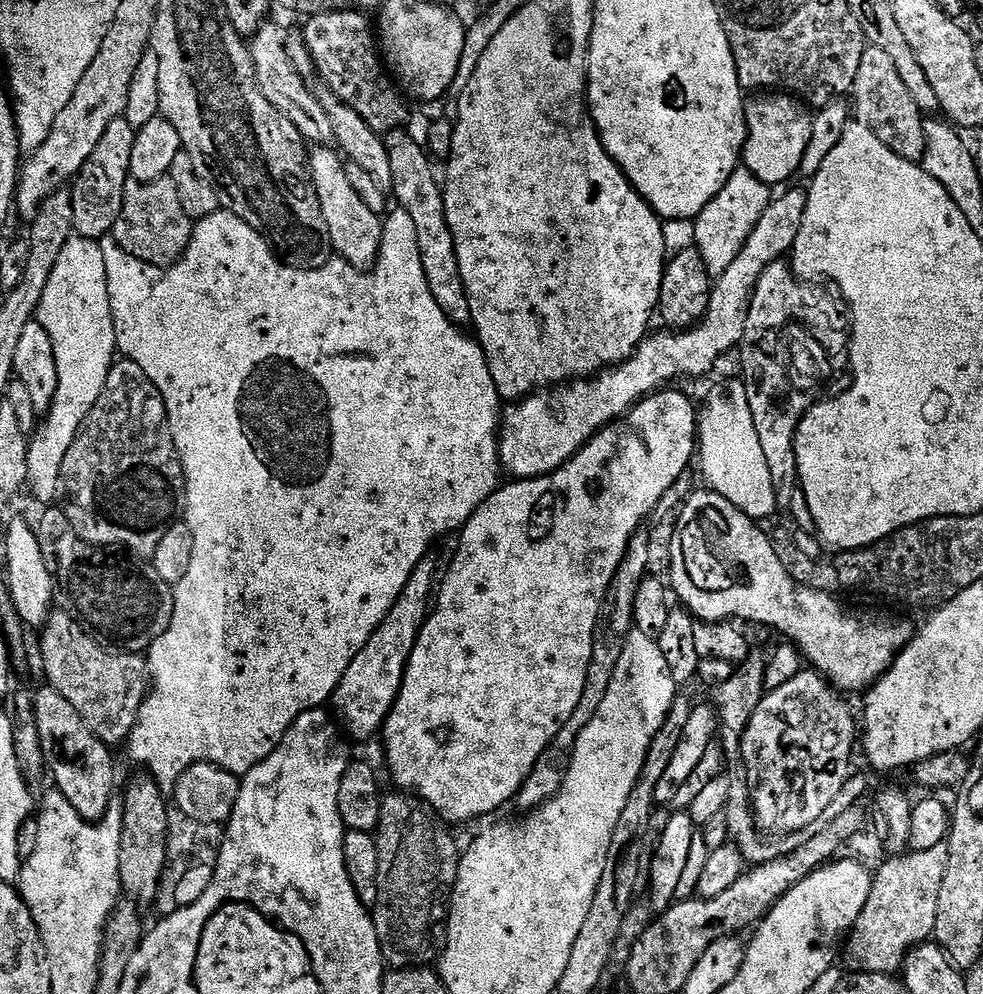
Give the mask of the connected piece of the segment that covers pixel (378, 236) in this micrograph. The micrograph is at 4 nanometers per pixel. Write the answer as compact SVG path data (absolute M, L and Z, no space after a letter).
M316 146L311 150L313 152L312 168L310 164L310 184L316 187L315 203L322 210L322 214L326 214L326 226L330 226L330 238L335 255L350 266L361 270L371 270L376 264L376 257L380 255L380 247L382 246L384 226L381 217L376 216L374 210L370 210L370 206L366 206L366 202L362 202L358 190L352 185L352 179L348 176L345 161L335 147Z

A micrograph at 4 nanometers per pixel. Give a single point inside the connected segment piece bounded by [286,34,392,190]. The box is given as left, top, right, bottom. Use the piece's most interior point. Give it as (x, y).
(365, 147)

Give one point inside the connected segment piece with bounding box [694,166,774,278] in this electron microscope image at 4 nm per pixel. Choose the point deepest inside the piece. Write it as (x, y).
(722, 228)

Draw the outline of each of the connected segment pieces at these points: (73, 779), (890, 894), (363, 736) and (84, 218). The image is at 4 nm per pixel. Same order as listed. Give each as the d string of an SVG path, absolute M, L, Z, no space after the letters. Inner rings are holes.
M43 686L36 692L32 712L36 715L36 728L40 731L40 748L52 764L56 775L55 787L64 793L65 800L78 810L86 820L99 821L110 807L112 783L116 780L116 768L112 765L109 745L99 740L88 723L80 717L78 710L50 686Z
M947 843L921 852L908 850L888 859L892 860L875 869L872 883L876 892L870 890L870 898L866 898L866 906L842 948L842 960L849 964L848 968L853 973L895 973L908 953L934 933L934 922L938 918L938 894L942 894L942 878L946 878L948 865Z
M425 558L414 570L410 582L406 582L402 594L396 600L396 605L388 611L388 617L376 627L370 642L362 646L354 662L350 662L346 674L342 674L342 682L338 682L330 704L331 707L336 707L335 715L337 717L340 715L344 719L343 727L346 732L348 727L347 735L353 741L368 740L375 732L377 735L383 729L393 706L396 705L396 696L404 684L404 671L410 662L410 654L414 650L425 620L428 619L430 597L434 592L432 579L435 576L435 562L432 558ZM428 595L430 595L429 600Z
M125 118L110 122L110 126L106 126L106 134L102 134L102 142L94 146L94 154L90 154L88 161L81 165L80 175L74 180L76 192L72 196L74 228L81 237L92 240L111 233L124 205L124 189L130 183L131 154L137 131L138 128Z

